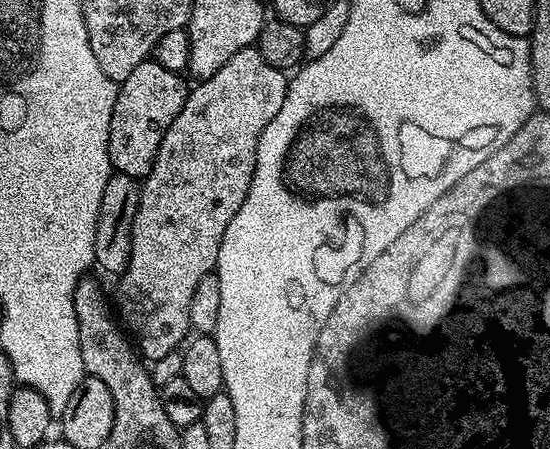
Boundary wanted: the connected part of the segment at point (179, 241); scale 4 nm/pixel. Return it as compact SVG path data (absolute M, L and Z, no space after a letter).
M257 47L245 48L240 50L240 54L232 54L232 58L228 58L228 62L224 62L224 66L220 66L220 70L216 70L216 74L212 74L212 78L197 81L187 91L184 110L180 110L180 114L176 114L176 122L172 122L172 126L168 126L168 134L164 134L164 142L160 142L156 162L150 173L141 181L139 209L136 210L135 221L132 222L130 260L127 262L125 272L119 275L116 280L118 282L117 315L120 317L125 331L132 337L137 351L147 361L153 362L164 358L164 354L179 351L180 345L187 339L186 332L191 331L188 306L192 306L192 294L196 291L196 282L200 282L200 278L204 278L204 274L215 271L218 267L218 255L224 238L224 230L228 230L228 222L232 222L236 210L240 210L240 206L244 206L244 198L248 198L248 190L252 186L254 177L256 150L260 142L260 134L264 134L264 126L268 126L268 122L272 122L272 118L276 118L276 114L280 114L280 106L284 106L287 83L287 73L276 66L268 66L268 62L264 62Z

